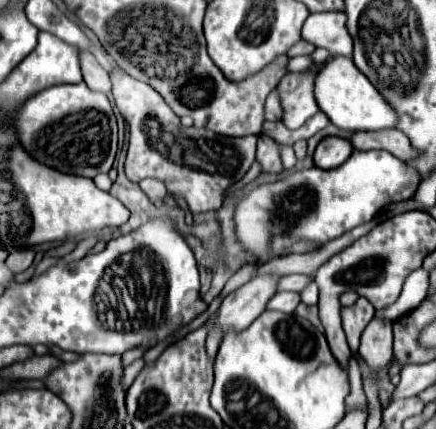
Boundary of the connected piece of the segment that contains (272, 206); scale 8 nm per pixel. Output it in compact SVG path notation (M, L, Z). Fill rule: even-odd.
M356 150L338 168L322 170L312 166L290 174L282 182L254 188L236 208L234 220L238 240L256 256L256 260L278 258L300 238L326 244L328 240L370 222L382 206L408 200L414 196L416 184L416 172L406 168L396 156L384 150Z

